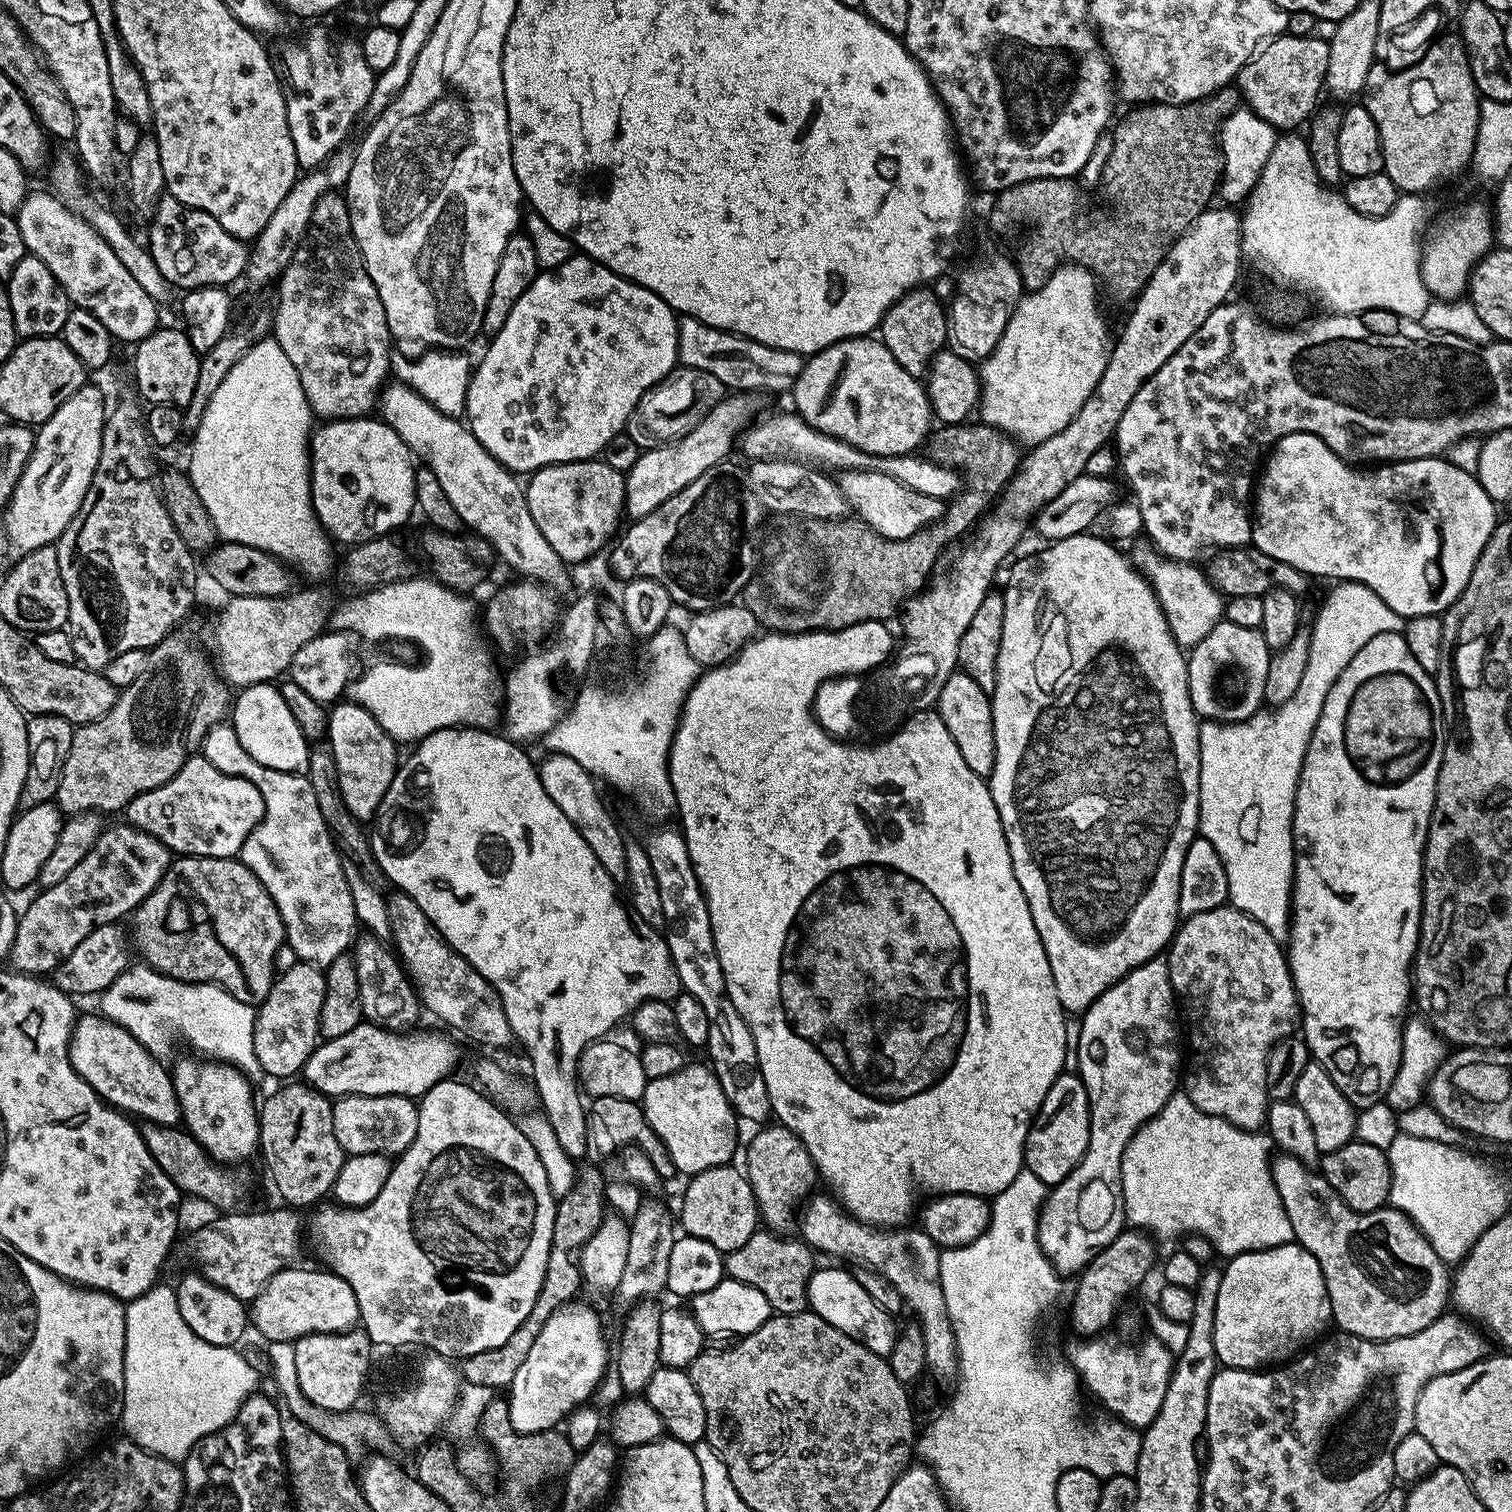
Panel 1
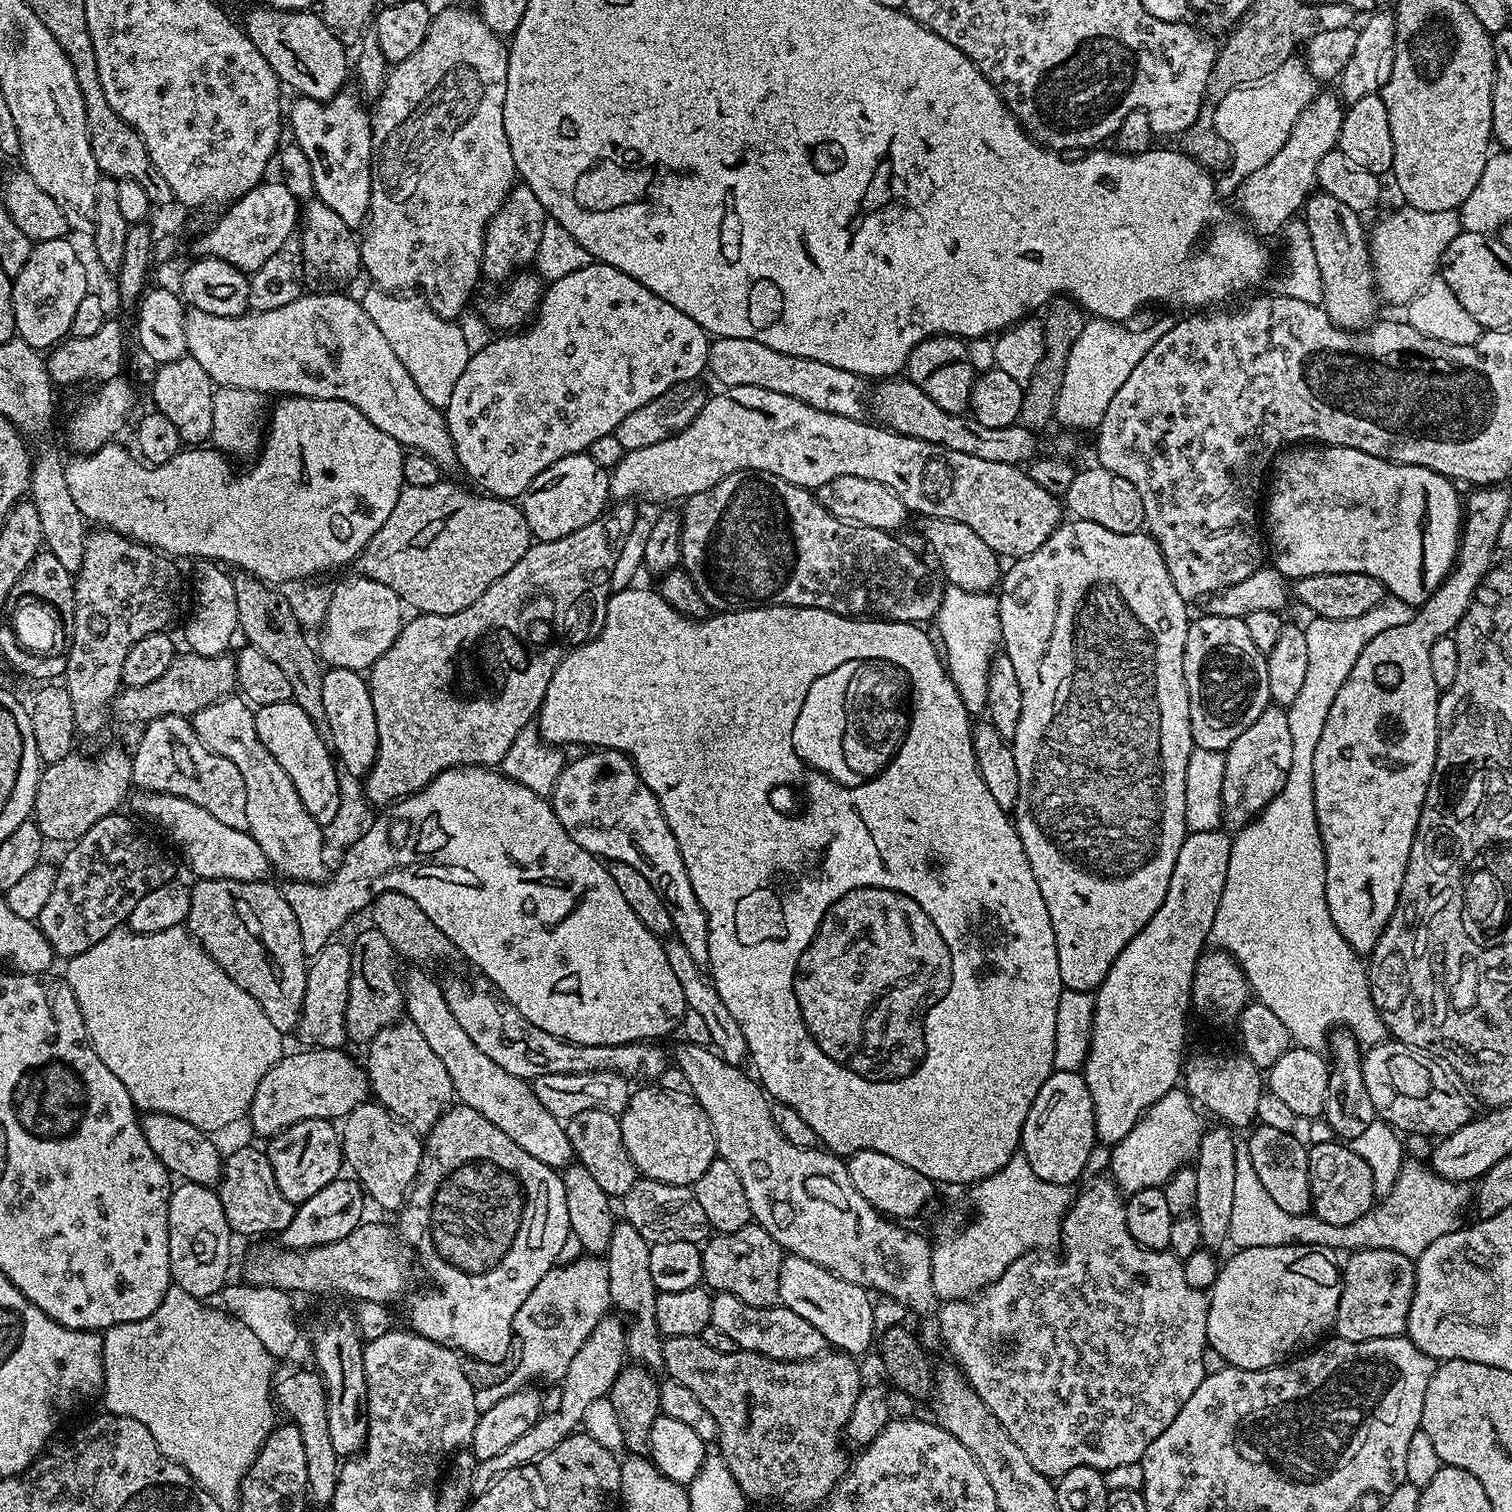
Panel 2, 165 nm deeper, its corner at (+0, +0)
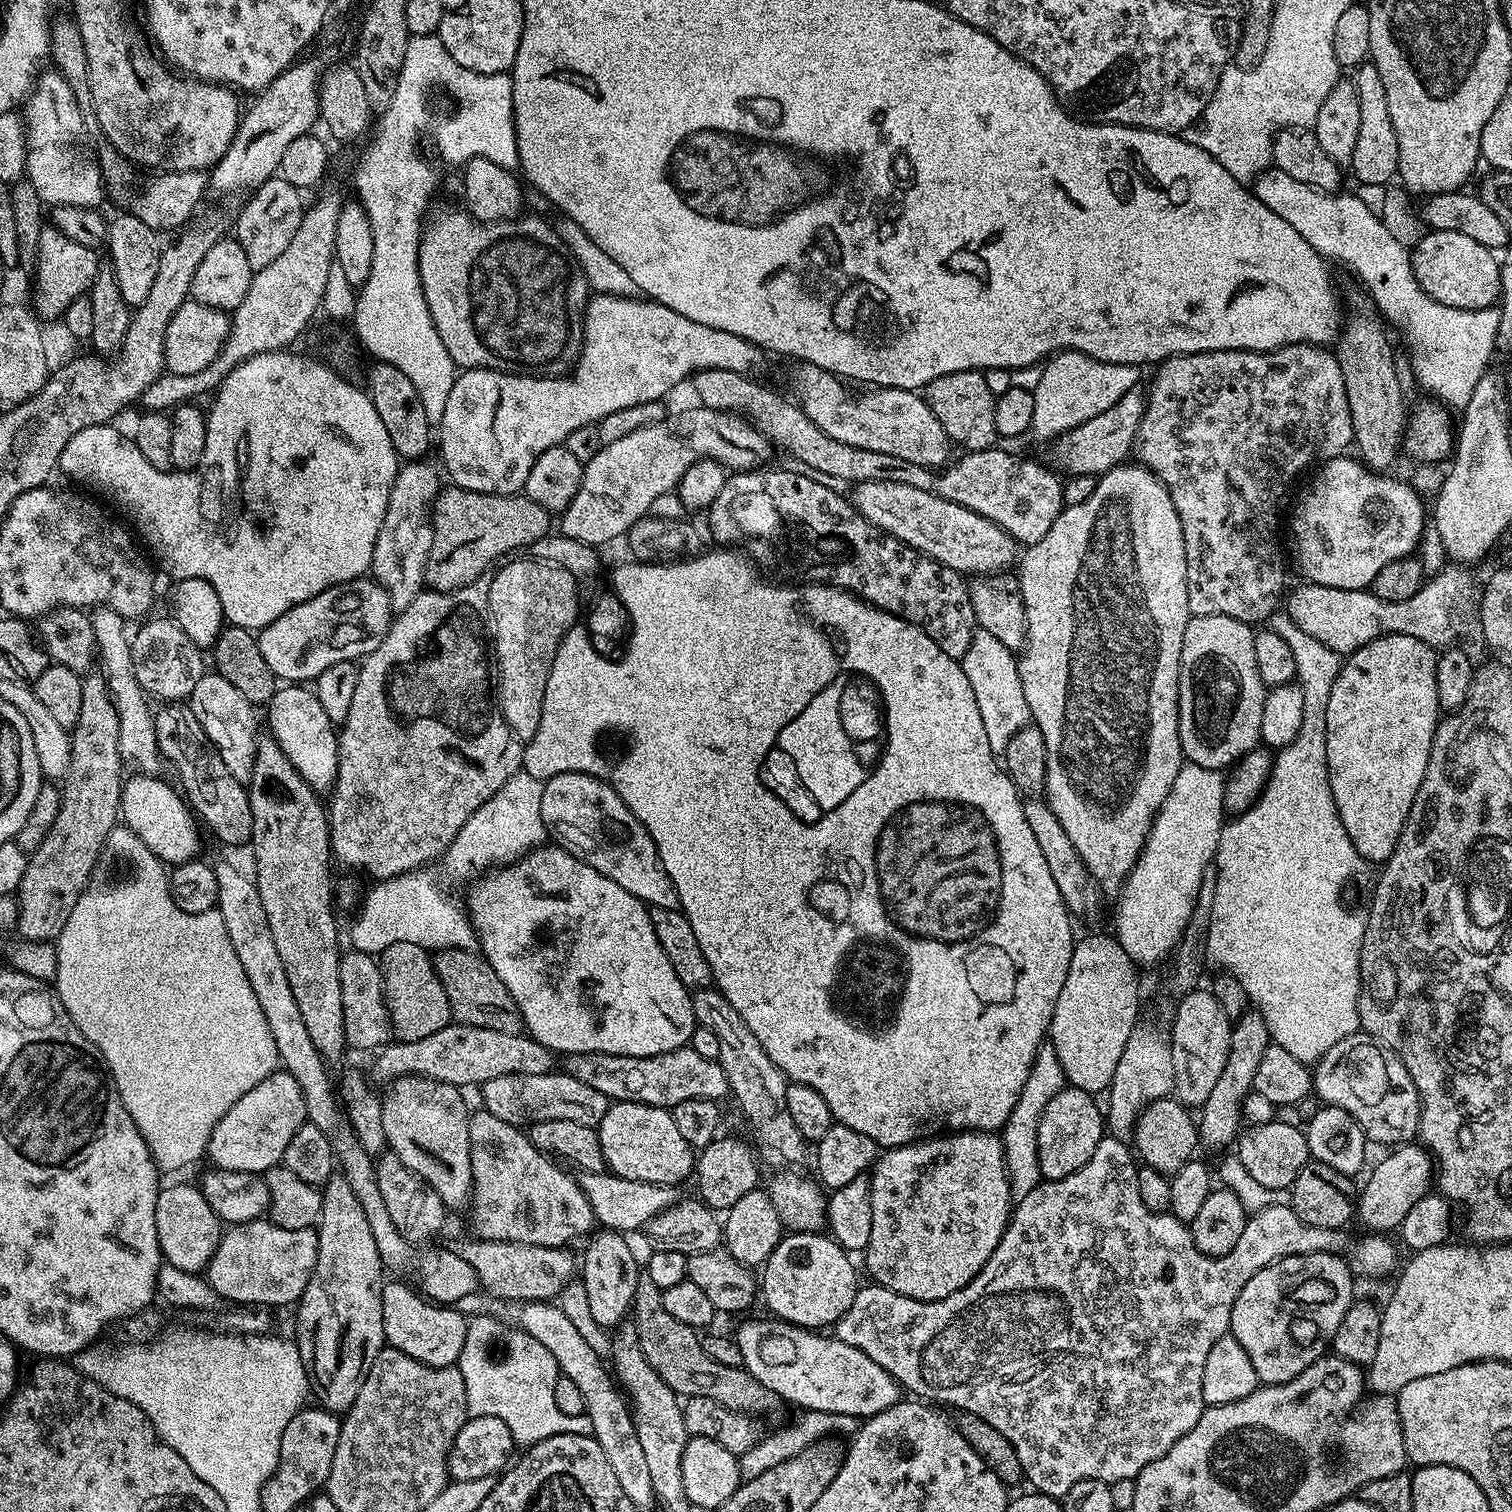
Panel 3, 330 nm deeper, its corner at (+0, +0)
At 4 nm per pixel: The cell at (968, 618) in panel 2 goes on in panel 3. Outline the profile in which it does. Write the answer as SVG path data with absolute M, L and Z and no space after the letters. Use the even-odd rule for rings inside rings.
M977 629L971 640L970 649L961 660L963 672L974 689L975 702L985 727L987 742L992 752L1002 754L1009 740L1025 727L1031 712L1022 691L1020 667L1015 653L1004 646L998 638Z

